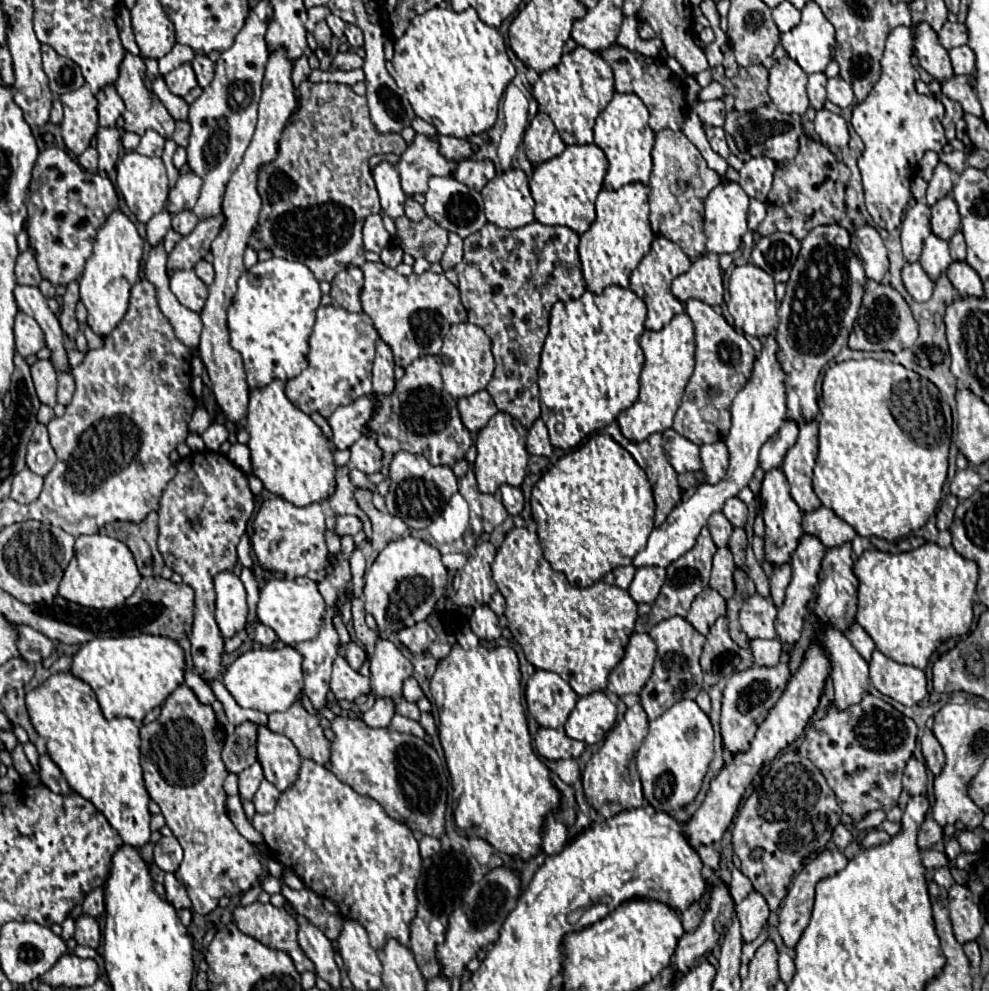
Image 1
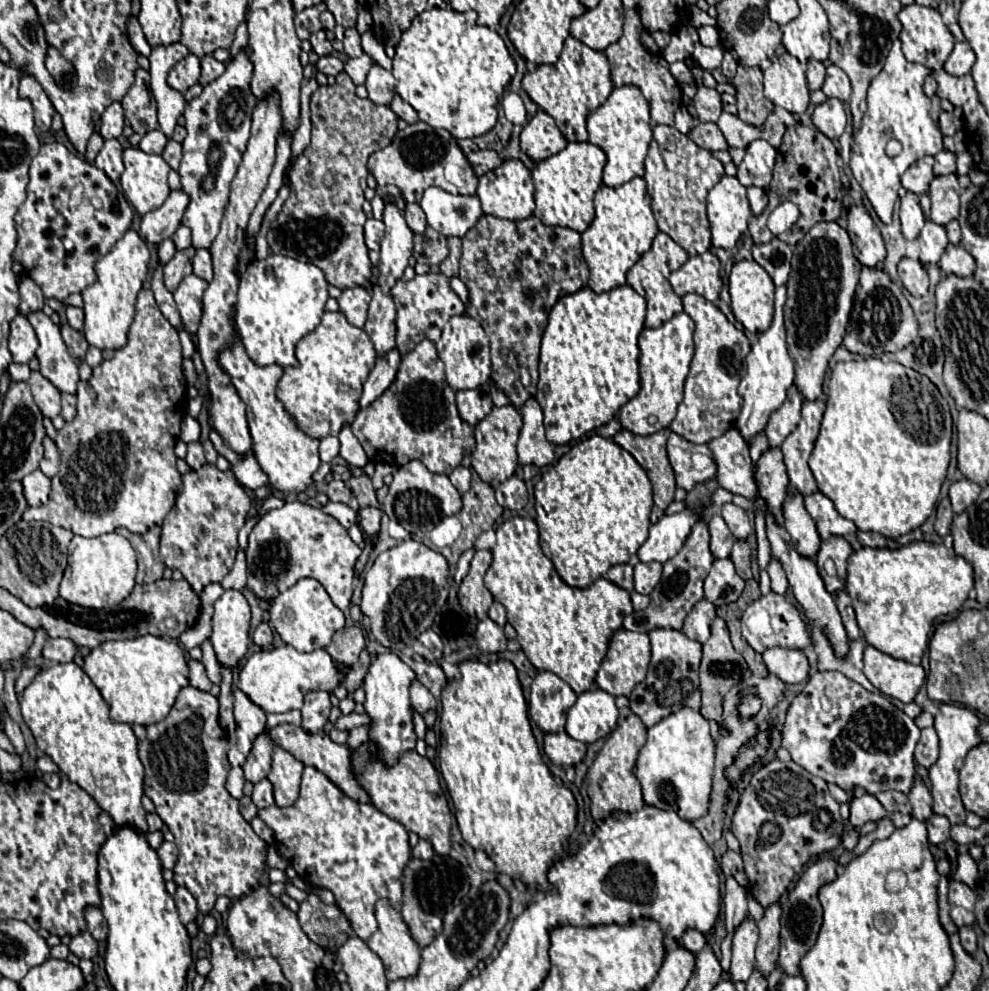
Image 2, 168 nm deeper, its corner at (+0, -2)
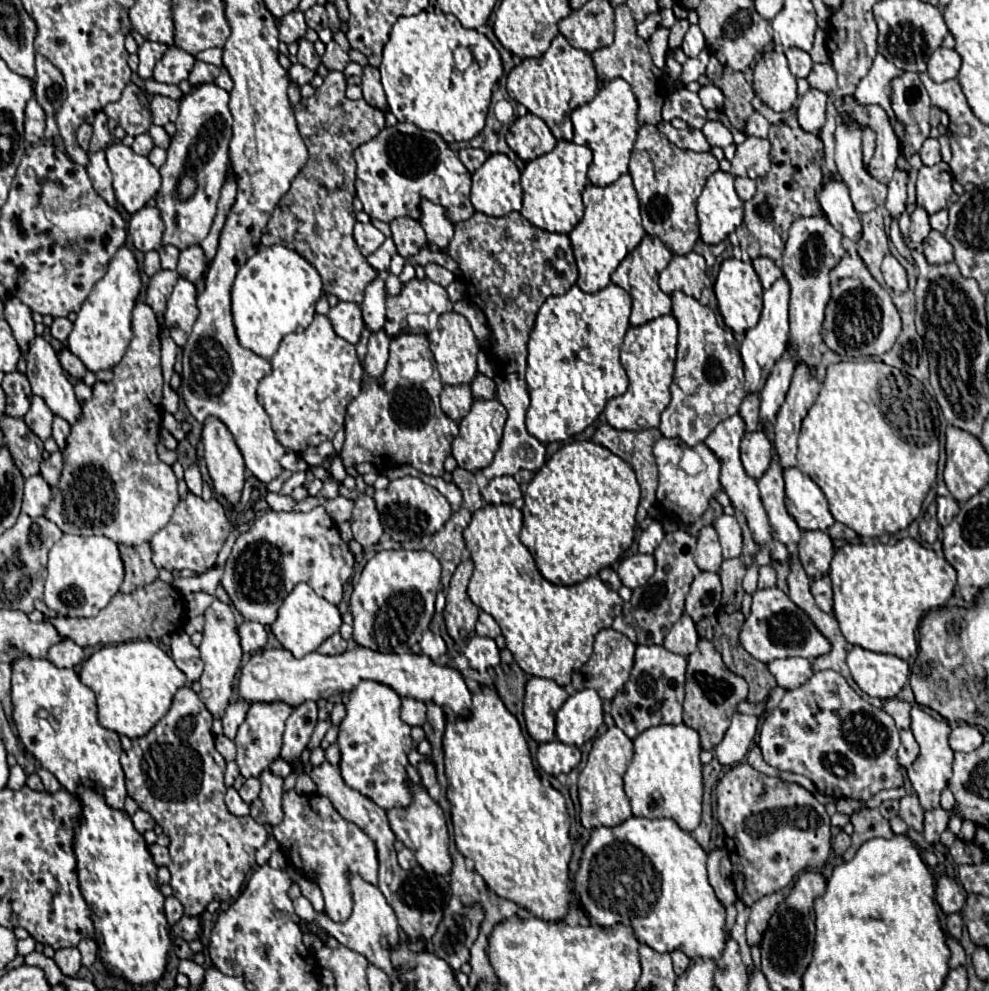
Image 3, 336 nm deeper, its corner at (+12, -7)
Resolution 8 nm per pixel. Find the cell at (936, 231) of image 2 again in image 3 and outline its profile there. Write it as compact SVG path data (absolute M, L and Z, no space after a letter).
M918 206L912 216L910 216L912 224L910 224L910 238L912 242L916 242L918 246L922 246L922 242L926 240L926 234L930 234L930 222L928 222L928 214Z

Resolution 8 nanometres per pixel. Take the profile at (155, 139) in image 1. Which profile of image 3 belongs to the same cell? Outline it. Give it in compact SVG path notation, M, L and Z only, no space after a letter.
M140 134L140 136L136 136L136 138L134 138L134 144L132 144L132 150L134 150L136 154L142 154L142 156L148 156L152 148L154 148L154 142L152 142L150 134Z

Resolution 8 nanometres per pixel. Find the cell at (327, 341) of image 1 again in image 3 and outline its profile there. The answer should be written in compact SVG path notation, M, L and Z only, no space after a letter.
M316 314L304 332L288 334L280 342L270 364L272 372L258 386L258 402L272 420L276 440L296 454L318 442L332 440L344 426L348 404L362 388L362 366L354 344L334 332L328 316Z

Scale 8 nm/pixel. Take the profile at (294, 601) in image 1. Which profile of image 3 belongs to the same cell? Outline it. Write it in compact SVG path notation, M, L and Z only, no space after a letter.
M298 584L284 598L282 606L276 612L276 620L270 624L270 630L286 650L290 650L296 658L302 658L314 652L334 632L338 632L340 624L342 624L342 618L334 604L320 598L308 584Z

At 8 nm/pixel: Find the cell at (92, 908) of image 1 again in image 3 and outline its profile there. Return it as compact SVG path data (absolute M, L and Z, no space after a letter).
M84 938L84 940L80 940L78 950L80 950L80 954L82 954L82 964L84 964L86 968L90 968L92 962L96 960L96 952L98 952L96 942L94 942L92 938Z

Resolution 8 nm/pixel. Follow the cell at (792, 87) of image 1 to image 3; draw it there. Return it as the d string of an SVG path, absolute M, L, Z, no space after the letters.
M784 52L764 54L754 68L754 92L774 112L786 112L796 106L796 78L788 70Z

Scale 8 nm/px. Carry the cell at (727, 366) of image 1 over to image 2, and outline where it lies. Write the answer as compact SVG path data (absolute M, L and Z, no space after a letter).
M688 293L682 297L682 301L684 311L694 321L695 353L684 383L684 399L678 405L674 421L670 423L670 431L682 435L690 443L710 443L734 425L742 409L738 385L742 379L744 357L750 353L750 341L726 319L726 315L714 303L702 295Z

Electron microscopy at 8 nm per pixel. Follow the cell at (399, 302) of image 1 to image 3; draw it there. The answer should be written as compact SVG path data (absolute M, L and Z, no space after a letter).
M412 278L410 282L406 282L402 286L402 292L398 296L390 296L386 302L386 326L384 332L390 338L396 338L398 334L404 332L402 320L410 314L410 312L436 312L436 314L444 314L452 310L452 304L448 300L448 292L446 288L442 288L440 284L424 278Z

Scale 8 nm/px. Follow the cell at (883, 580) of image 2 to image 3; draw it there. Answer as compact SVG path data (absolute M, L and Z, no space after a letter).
M914 538L898 540L896 544L844 544L836 550L830 564L830 580L834 590L834 616L840 622L844 638L870 652L892 654L902 660L908 660L916 654L916 630L922 616L934 608L942 608L956 586L956 570L934 554L934 550L924 548Z

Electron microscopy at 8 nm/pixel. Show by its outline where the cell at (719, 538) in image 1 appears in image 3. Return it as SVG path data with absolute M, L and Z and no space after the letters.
M704 526L698 536L698 548L696 548L696 564L700 570L716 572L722 564L722 550L718 542L718 534L712 526Z

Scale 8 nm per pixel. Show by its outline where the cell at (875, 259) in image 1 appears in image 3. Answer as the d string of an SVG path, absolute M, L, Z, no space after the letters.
M836 180L826 182L818 200L828 222L836 230L840 230L850 242L858 242L862 236L862 222L860 222L858 212L852 206L846 184L836 182Z

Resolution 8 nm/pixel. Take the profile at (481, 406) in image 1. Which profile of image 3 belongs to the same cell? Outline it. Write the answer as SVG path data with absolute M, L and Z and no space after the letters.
M462 384L462 386L444 386L442 394L440 394L440 402L442 402L442 410L448 418L452 418L454 422L460 422L472 408L474 398L470 392L470 384Z

